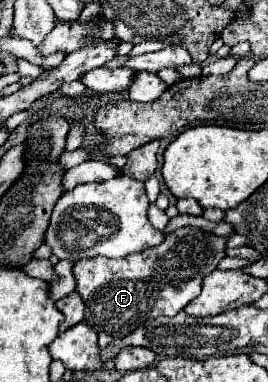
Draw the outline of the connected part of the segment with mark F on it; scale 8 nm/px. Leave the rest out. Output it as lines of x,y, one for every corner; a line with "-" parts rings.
182,227
174,233
166,235
166,241
158,247
146,249
142,253
134,253
122,259
108,259
108,257
94,257
94,259
82,259
74,265
74,277
76,277
76,293
86,303
86,325
90,325
96,333
108,333
112,337
124,337
124,333
132,333
136,325
144,325
146,321
152,321
160,315
176,315
182,311
192,299
200,295
202,279
216,269
218,261
226,255
226,237
216,237
212,233
206,233
196,227

